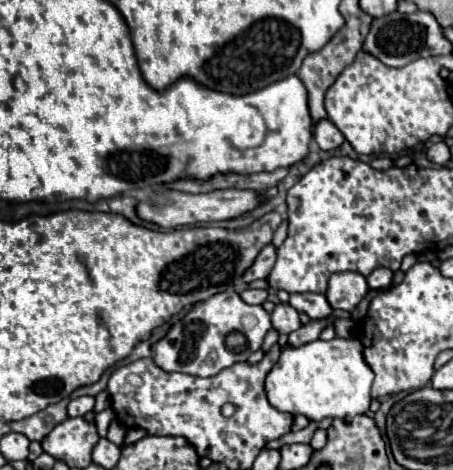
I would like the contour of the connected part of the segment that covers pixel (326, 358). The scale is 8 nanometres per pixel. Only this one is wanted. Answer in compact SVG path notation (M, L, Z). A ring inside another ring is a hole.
M317 339L301 347L283 347L279 361L265 377L265 393L275 409L291 415L305 415L311 421L321 421L325 417L367 413L371 403L371 381L373 371L365 363L361 343L357 339Z

